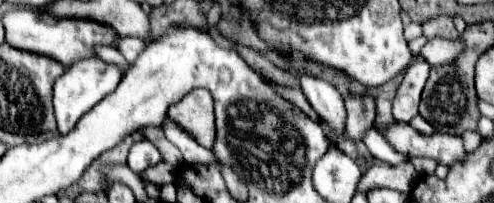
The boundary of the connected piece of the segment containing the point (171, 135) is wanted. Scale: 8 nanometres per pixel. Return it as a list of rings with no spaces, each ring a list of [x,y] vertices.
[[[170,117],[164,119],[164,133],[182,151],[186,165],[194,165],[194,163],[210,163],[210,165],[216,165],[214,153],[210,149],[202,147],[200,143],[196,143],[182,127],[176,127]]]

